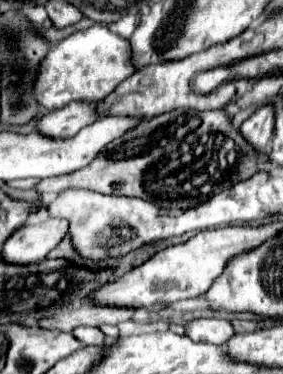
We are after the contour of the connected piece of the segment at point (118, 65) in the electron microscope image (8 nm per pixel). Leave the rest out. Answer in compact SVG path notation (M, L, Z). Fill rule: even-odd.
M94 24L88 30L74 32L72 36L60 40L38 64L34 100L44 110L56 110L70 102L100 102L120 82L134 74L128 46L128 40L112 34L104 24Z

